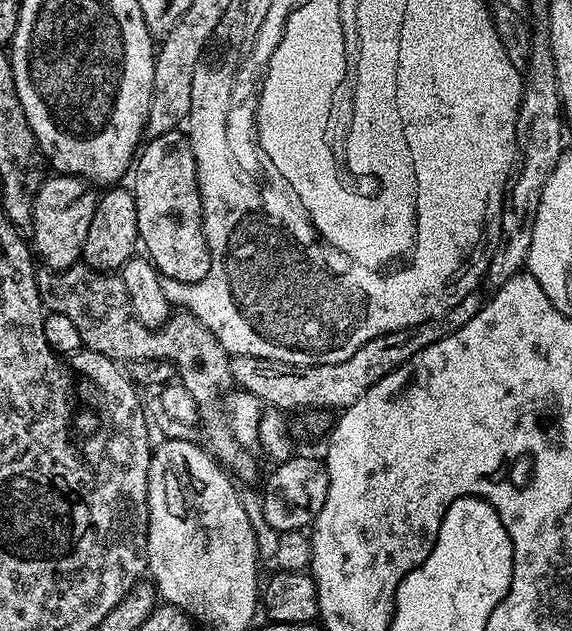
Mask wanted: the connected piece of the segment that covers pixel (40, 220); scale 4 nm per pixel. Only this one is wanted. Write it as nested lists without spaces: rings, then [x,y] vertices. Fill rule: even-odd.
[[[50,176],[41,179],[36,195],[32,197],[30,244],[39,263],[45,269],[63,270],[81,259],[86,242],[86,230],[90,230],[90,218],[94,218],[98,192],[89,181],[78,176]]]

